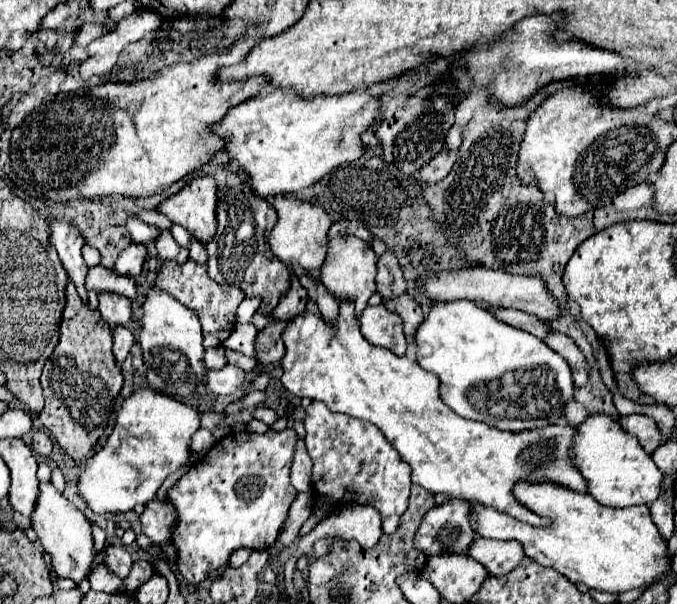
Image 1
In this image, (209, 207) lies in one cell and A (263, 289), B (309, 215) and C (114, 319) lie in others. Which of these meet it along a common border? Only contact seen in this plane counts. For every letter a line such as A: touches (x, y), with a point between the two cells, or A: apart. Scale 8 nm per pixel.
A: touches (216, 209)
B: apart
C: apart

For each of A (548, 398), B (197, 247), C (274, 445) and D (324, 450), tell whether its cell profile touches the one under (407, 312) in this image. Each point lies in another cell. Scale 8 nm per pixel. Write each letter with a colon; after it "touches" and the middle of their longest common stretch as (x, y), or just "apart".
A: touches (417, 330)
B: apart
C: apart
D: apart

